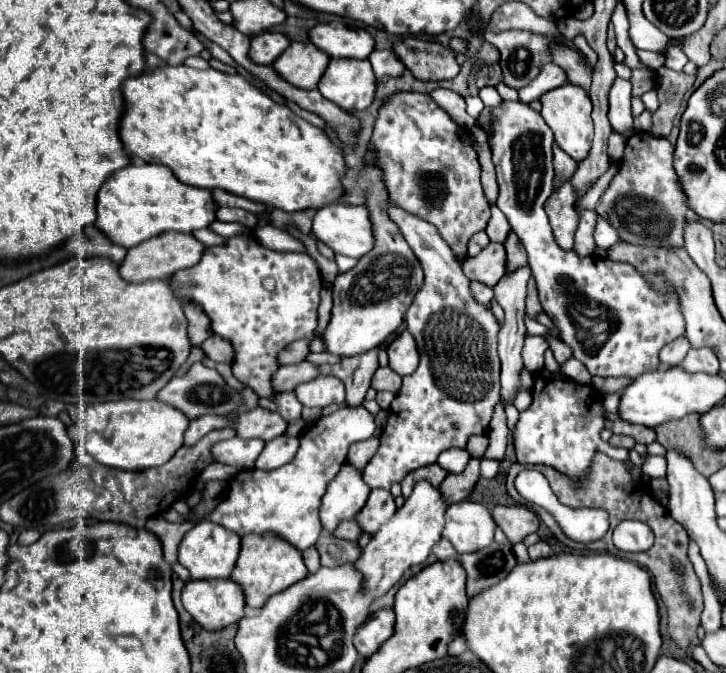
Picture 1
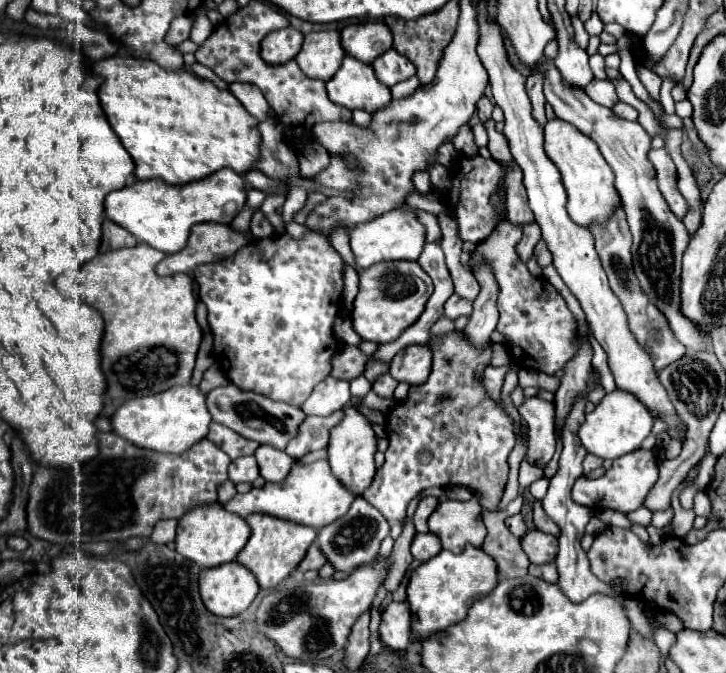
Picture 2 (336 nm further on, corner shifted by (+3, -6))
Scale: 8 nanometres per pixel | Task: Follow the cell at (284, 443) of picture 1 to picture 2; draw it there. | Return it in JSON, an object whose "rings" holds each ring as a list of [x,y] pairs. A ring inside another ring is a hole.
{"rings":[[[260,446],[254,456],[258,460],[260,476],[266,482],[282,482],[294,464],[294,460],[286,452],[280,452],[272,446]]]}

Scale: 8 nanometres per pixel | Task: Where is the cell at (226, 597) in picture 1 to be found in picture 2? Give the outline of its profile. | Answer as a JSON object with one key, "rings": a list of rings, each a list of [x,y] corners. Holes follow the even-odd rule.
{"rings":[[[238,562],[202,570],[198,586],[204,606],[216,616],[236,616],[244,612],[260,590],[256,576]]]}

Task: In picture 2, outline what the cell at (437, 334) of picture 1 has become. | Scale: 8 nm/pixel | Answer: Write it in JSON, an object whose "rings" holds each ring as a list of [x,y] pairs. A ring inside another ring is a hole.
{"rings":[[[452,332],[444,336],[438,344],[430,342],[430,348],[434,352],[434,364],[432,374],[428,380],[420,386],[412,386],[408,392],[408,398],[402,404],[396,404],[388,412],[386,420],[386,432],[390,446],[386,450],[386,462],[376,472],[374,482],[368,490],[364,490],[362,498],[368,500],[374,508],[378,508],[384,518],[394,524],[402,522],[406,516],[406,506],[412,498],[418,496],[424,488],[430,486],[466,486],[472,490],[472,494],[480,496],[480,506],[486,510],[496,510],[498,502],[504,494],[506,480],[508,480],[508,456],[516,444],[516,438],[512,434],[512,420],[486,396],[480,376],[482,370],[490,364],[492,350],[476,350],[460,332]],[[442,394],[450,394],[448,400],[442,400]]]}

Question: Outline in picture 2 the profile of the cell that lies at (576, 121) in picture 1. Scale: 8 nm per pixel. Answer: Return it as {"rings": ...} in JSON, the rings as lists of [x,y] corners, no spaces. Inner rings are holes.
{"rings":[[[554,118],[546,122],[546,154],[562,174],[562,184],[568,192],[570,218],[584,228],[592,224],[604,226],[620,206],[620,196],[614,188],[614,174],[604,162],[604,156],[600,154],[596,142],[588,140],[586,134],[576,130],[576,126]]]}

